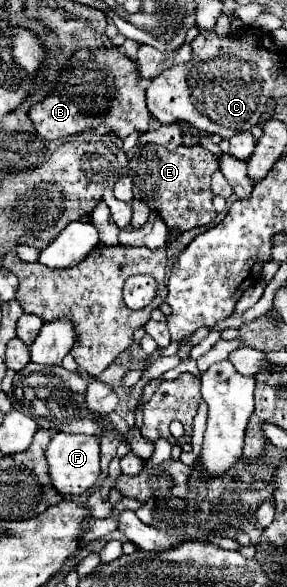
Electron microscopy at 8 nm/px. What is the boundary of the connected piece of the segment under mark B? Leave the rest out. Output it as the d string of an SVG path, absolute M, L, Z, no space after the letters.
M110 47L108 53L82 53L78 49L58 71L56 87L42 101L30 107L28 117L38 135L48 141L94 131L100 123L106 125L110 135L120 139L130 133L146 133L150 129L150 113L146 111L144 93L138 81L140 75L136 63L118 53L116 47Z

